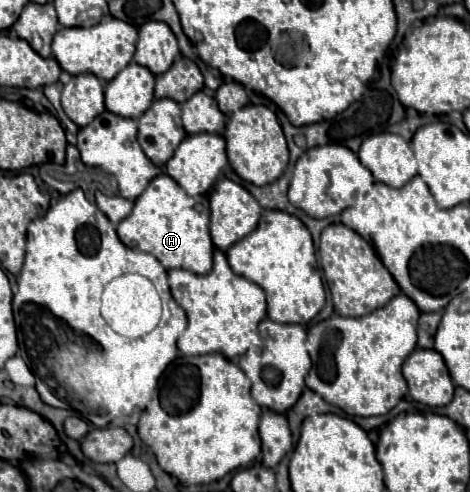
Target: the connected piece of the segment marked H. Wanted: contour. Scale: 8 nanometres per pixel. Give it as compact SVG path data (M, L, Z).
M159 173L135 199L131 215L117 225L117 233L127 247L155 255L165 269L177 267L199 275L211 271L215 247L209 237L209 201L203 195L187 195L167 173Z

